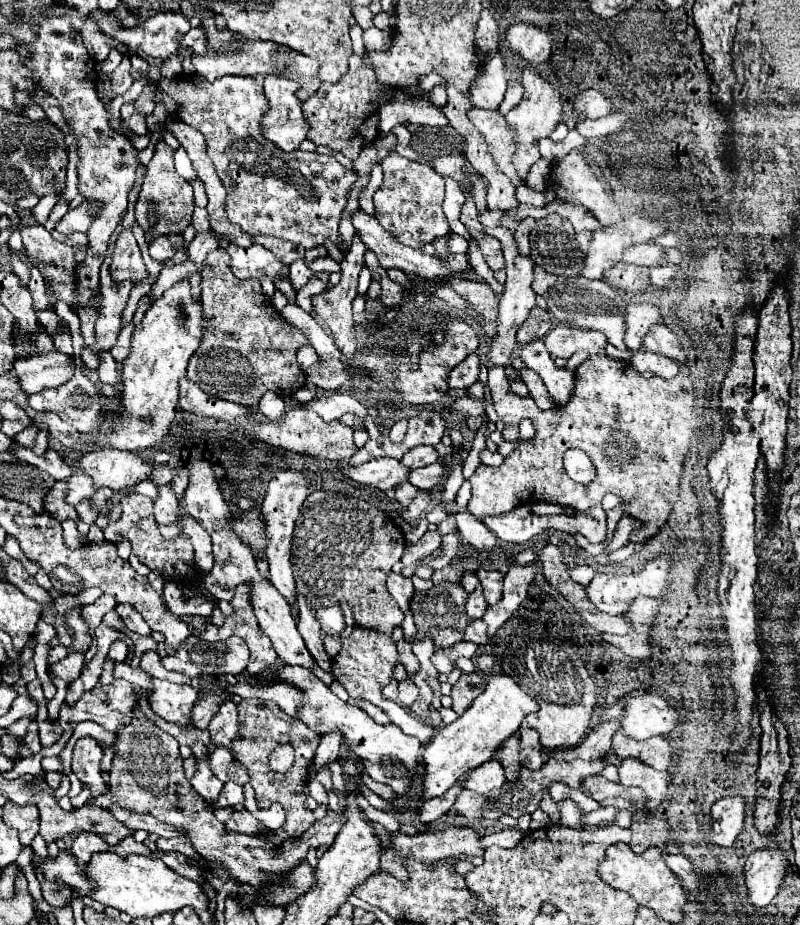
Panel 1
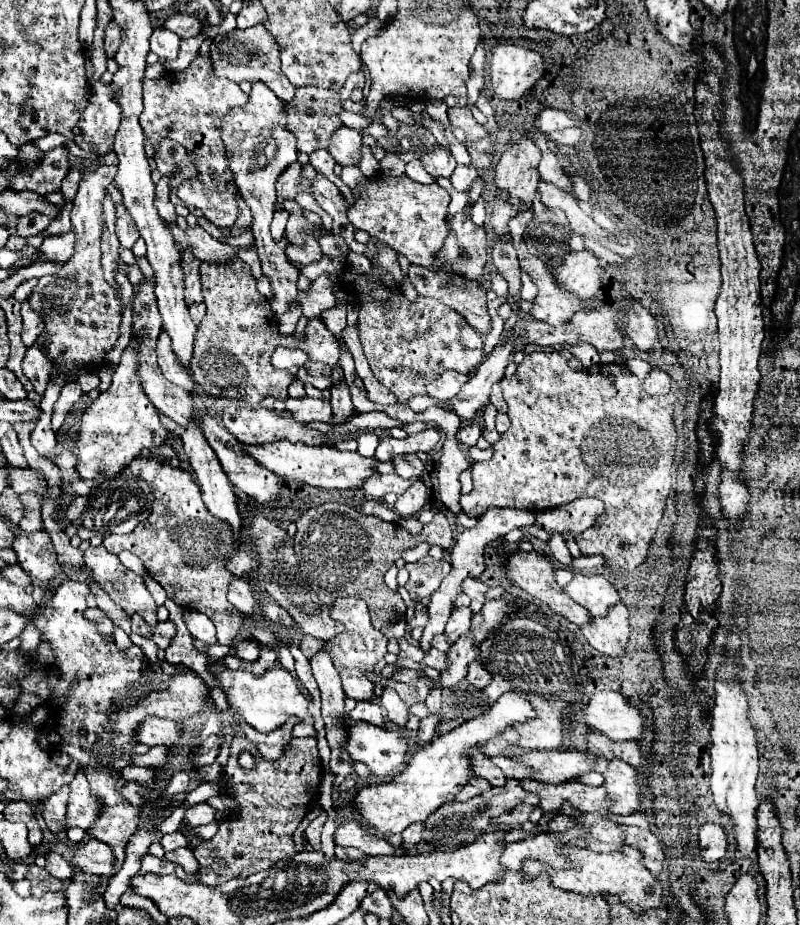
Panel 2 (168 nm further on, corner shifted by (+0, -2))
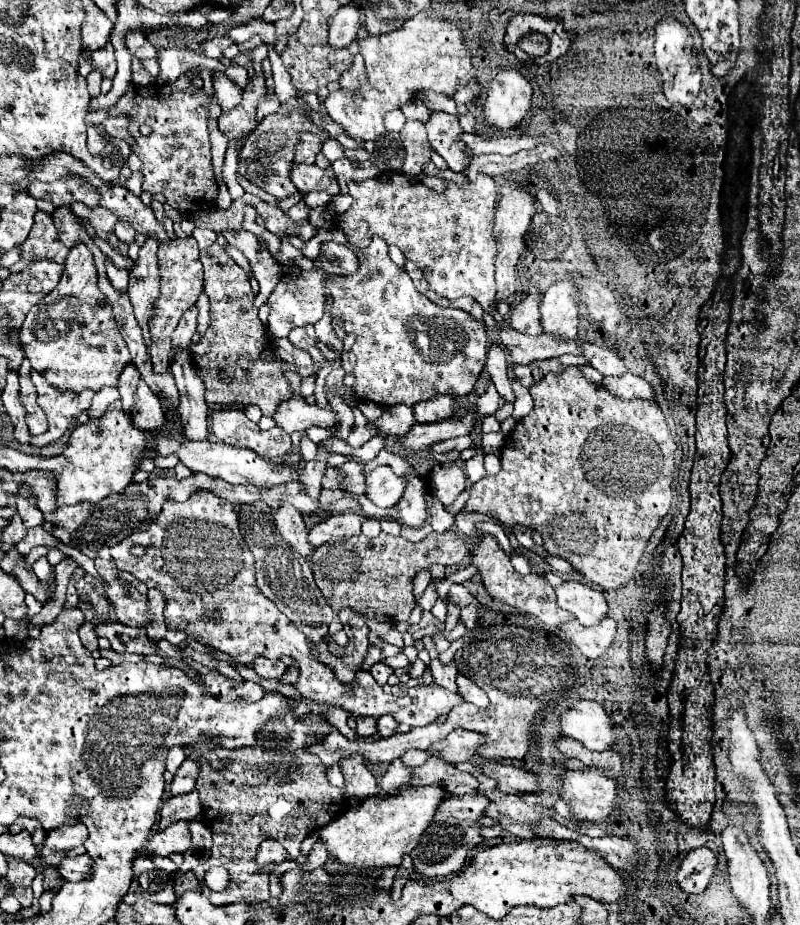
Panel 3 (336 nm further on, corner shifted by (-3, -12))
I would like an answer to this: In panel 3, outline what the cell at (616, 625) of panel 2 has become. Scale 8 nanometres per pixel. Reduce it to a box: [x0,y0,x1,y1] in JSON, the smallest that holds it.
[561,617,617,659]

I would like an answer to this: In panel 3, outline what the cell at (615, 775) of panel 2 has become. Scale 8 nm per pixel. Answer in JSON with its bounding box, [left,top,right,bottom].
[561,769,616,823]

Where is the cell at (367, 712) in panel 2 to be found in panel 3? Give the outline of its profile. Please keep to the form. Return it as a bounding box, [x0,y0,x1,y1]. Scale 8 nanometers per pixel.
[355,717,377,739]

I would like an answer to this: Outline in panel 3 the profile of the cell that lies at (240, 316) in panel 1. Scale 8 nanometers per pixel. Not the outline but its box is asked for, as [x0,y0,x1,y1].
[193,243,296,415]

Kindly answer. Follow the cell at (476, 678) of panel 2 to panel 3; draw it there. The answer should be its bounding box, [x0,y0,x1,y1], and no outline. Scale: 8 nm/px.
[457,673,489,707]

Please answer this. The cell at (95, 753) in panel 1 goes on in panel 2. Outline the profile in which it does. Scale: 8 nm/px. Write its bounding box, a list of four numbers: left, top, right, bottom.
[62,773,102,829]

